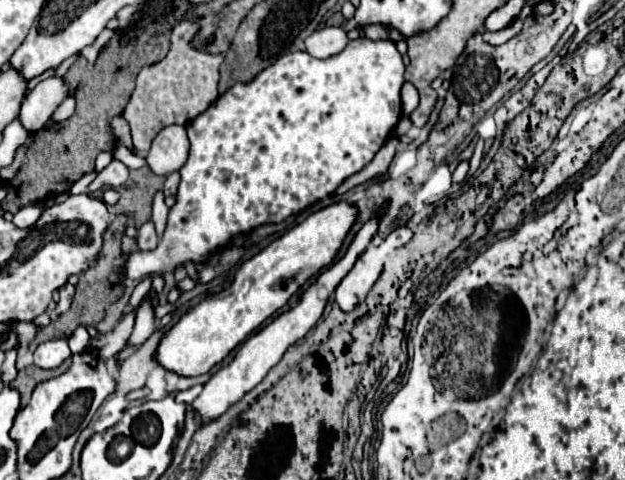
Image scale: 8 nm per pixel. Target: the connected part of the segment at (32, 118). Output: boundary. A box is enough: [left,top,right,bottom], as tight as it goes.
[19,78,67,132]

